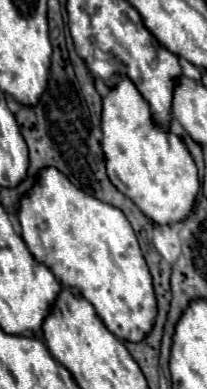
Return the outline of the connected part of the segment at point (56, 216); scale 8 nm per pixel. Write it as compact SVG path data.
M50 167L40 173L28 197L22 199L22 211L18 211L18 219L22 225L22 239L28 245L32 257L38 263L46 265L62 283L62 287L70 289L78 297L88 299L94 305L96 315L112 335L122 341L138 343L152 331L158 315L152 275L140 251L134 229L130 227L122 211L106 203L98 203L98 199L94 199L92 195L78 191L78 187L74 187L64 175L58 175L58 171Z

